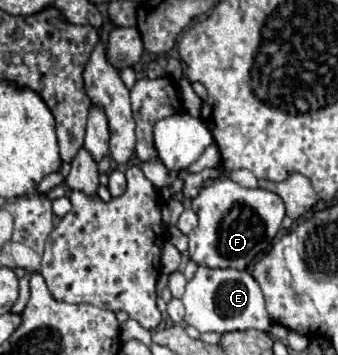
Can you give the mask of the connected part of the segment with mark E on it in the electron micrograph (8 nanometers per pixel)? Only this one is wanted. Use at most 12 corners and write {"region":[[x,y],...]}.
{"region":[[198,267],[182,303],[200,333],[268,331],[248,271]]}

